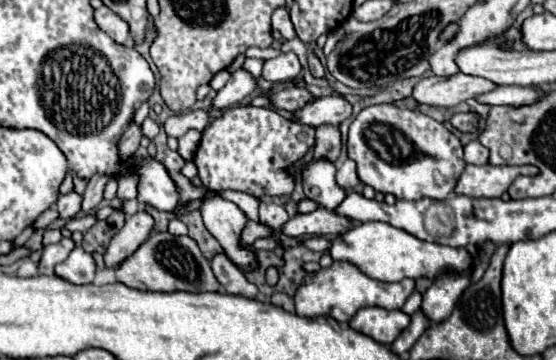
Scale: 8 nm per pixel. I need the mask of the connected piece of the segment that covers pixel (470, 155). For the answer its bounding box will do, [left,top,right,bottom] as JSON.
[464,140,488,166]

